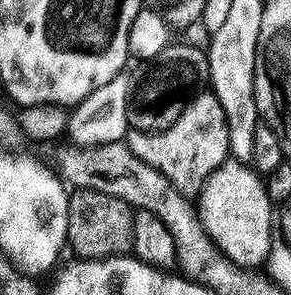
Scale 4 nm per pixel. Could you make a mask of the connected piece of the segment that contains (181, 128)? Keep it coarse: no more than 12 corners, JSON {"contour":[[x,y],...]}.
{"contour":[[205,91],[171,129],[125,142],[195,199],[230,158],[220,99]]}

